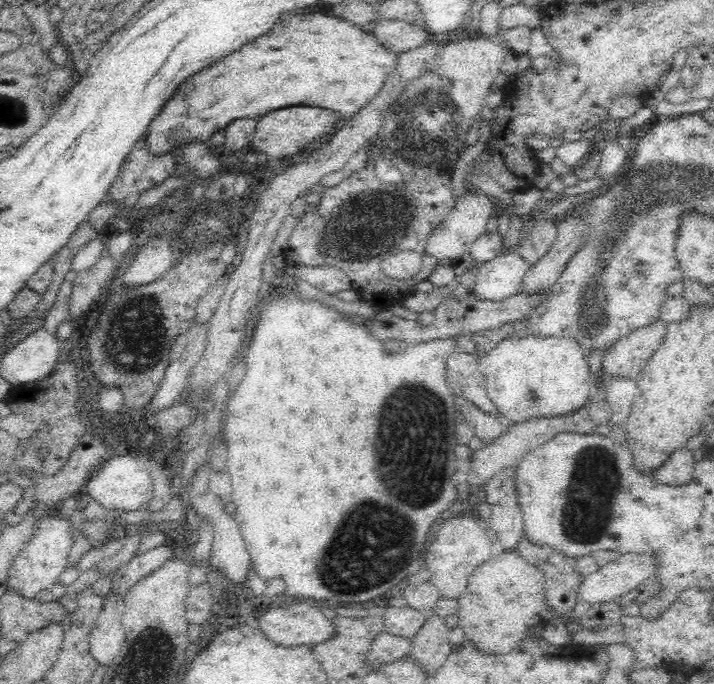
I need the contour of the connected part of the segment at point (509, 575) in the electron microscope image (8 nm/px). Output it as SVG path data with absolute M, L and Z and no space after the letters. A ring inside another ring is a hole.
M496 548L493 558L480 564L468 578L464 592L458 596L458 625L468 639L484 654L508 654L527 637L530 627L547 622L556 616L545 603L545 577L542 570L528 565L516 550Z

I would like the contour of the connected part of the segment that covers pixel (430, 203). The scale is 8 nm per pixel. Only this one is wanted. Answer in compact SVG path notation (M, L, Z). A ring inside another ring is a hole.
M397 158L396 166L403 174L403 186L390 184L378 179L374 172L374 164L367 162L362 169L352 173L334 187L324 187L315 212L305 213L296 224L283 250L285 264L301 264L302 266L335 266L340 268L350 279L351 288L360 299L370 305L389 307L395 305L406 294L412 293L418 282L427 280L428 275L438 266L438 259L426 253L426 241L450 212L456 202L452 195L450 165L447 160L424 166L414 164L405 158ZM411 250L421 253L422 268L406 278L394 280L386 276L381 269L381 262L388 256L400 251Z

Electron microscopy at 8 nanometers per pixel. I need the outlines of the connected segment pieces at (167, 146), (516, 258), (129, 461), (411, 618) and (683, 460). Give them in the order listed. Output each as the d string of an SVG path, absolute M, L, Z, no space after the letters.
M300 11L282 14L280 22L276 22L268 34L262 34L230 56L216 60L192 78L186 78L180 84L180 90L176 90L176 94L160 109L160 114L150 122L143 141L156 156L171 154L174 148L182 144L205 144L215 132L224 131L226 124L234 122L236 118L262 118L270 110L296 104L336 110L340 112L338 115L342 123L378 94L384 80L397 65L397 56L376 42L372 33L366 34L358 26L336 16L326 16L320 12L304 14Z
M518 252L502 253L481 264L470 292L484 300L504 300L519 292L528 267Z
M128 454L128 456L114 456L100 464L100 468L91 474L85 482L81 497L85 501L93 501L108 510L140 510L147 509L153 497L152 477L148 468L144 466L140 457Z
M388 606L381 611L381 615L387 633L407 639L416 636L418 630L420 630L426 622L426 613L408 606Z
M683 447L672 453L668 461L650 476L662 485L683 486L694 477L696 464L693 452Z

